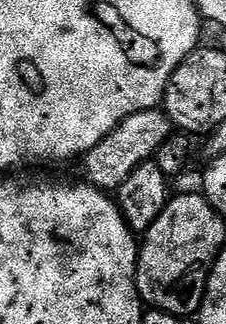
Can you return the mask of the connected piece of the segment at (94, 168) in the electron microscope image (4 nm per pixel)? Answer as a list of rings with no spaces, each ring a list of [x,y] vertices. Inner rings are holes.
[[[163,109],[134,113],[123,119],[102,141],[98,141],[94,149],[84,154],[83,178],[99,191],[115,193],[120,190],[122,181],[126,181],[126,177],[130,177],[130,173],[138,169],[138,165],[155,160],[158,149],[162,149],[162,145],[172,134],[174,134],[172,122]]]

